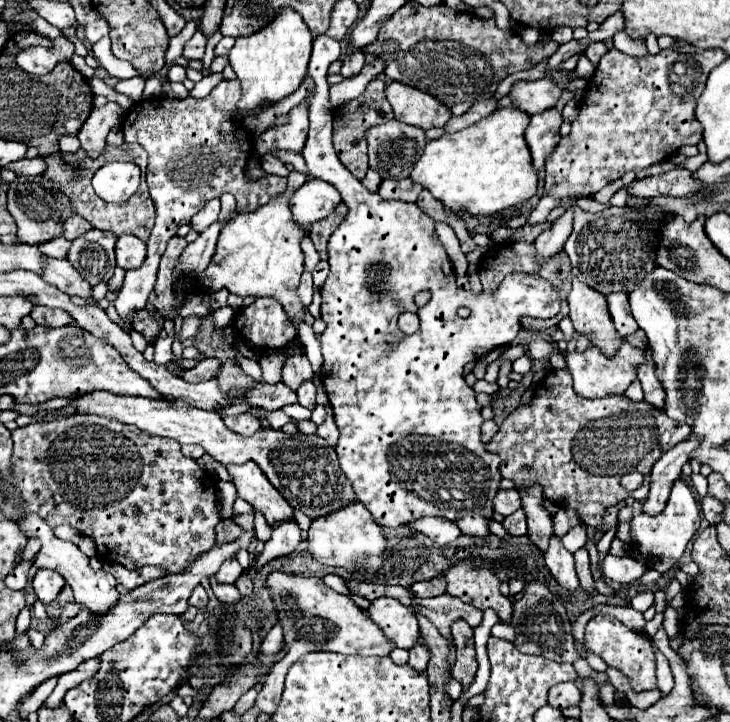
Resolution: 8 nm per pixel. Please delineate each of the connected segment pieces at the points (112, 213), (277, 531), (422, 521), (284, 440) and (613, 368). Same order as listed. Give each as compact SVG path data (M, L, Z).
M121 144L121 146L105 146L103 154L97 156L97 158L91 158L87 156L87 152L83 148L79 148L77 152L69 154L69 152L55 152L51 156L43 156L43 160L47 160L47 168L43 172L43 176L47 176L49 180L53 180L57 184L57 188L61 188L61 192L69 198L71 202L71 210L79 216L83 216L85 220L89 220L89 224L93 228L99 228L99 230L109 230L113 232L115 236L127 232L127 234L135 234L139 236L141 240L147 242L149 234L151 234L151 228L153 228L153 220L155 220L155 208L153 208L153 202L149 198L149 192L147 192L147 184L145 180L141 180L141 186L139 190L127 200L127 202L121 202L121 204L109 204L105 200L101 200L95 190L91 188L91 178L95 174L95 170L103 164L107 164L109 160L133 160L141 172L145 172L147 168L147 152L139 146L139 144Z
M283 520L273 528L271 538L265 542L263 552L257 558L257 568L261 568L263 564L267 564L273 558L279 556L287 556L291 554L297 544L301 542L301 528L295 520Z
M419 518L419 520L413 520L409 526L421 534L433 538L441 546L451 544L453 540L457 540L461 536L459 526L453 520L443 520L443 518Z
M91 392L79 398L69 400L79 414L97 414L115 418L123 424L137 426L139 430L173 438L179 444L199 444L209 456L221 464L243 464L253 460L259 464L269 482L283 494L283 498L293 506L303 510L309 518L325 516L333 510L339 510L355 500L353 488L339 468L339 460L333 448L327 448L317 434L285 434L283 430L265 430L261 428L253 436L239 436L231 432L217 412L205 412L189 406L187 402L165 402L149 400L137 396L115 396L109 392Z
M623 340L621 348L613 356L607 356L601 348L589 346L583 352L575 352L575 350L565 352L565 360L567 360L567 370L573 376L573 388L579 396L605 398L613 394L623 394L627 390L627 386L637 378L635 368L645 360L645 352L641 348L631 346L627 340Z

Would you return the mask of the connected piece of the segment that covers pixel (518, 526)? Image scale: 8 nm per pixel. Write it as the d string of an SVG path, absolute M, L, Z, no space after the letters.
M519 508L519 512L507 516L503 520L503 528L509 532L509 534L527 534L527 520L525 520L525 512Z

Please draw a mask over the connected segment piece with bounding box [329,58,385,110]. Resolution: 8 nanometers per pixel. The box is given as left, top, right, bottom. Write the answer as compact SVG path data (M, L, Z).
M373 60L371 64L365 64L365 68L351 78L345 78L339 84L331 84L329 88L329 102L331 102L331 110L341 108L343 104L349 104L351 100L355 100L359 94L363 94L363 90L367 88L367 84L379 76L383 72L383 60Z

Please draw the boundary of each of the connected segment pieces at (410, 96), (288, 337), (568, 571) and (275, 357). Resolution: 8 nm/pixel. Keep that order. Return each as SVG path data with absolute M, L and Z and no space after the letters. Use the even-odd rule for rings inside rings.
M391 82L387 86L387 100L393 106L395 120L419 126L423 130L445 126L453 116L445 104L441 104L427 92L405 86L401 82Z
M269 296L257 298L249 308L241 310L239 320L243 324L244 338L257 348L283 350L297 338L297 330L287 318L287 312Z
M551 536L549 540L549 548L547 552L543 552L545 564L549 568L549 572L557 578L557 582L567 588L567 590L575 590L579 588L579 578L575 574L575 562L573 562L573 554L563 546L559 536Z
M269 352L259 360L259 364L263 368L263 380L265 382L273 384L273 382L281 380L281 364L283 364L285 356L287 356L287 352Z

